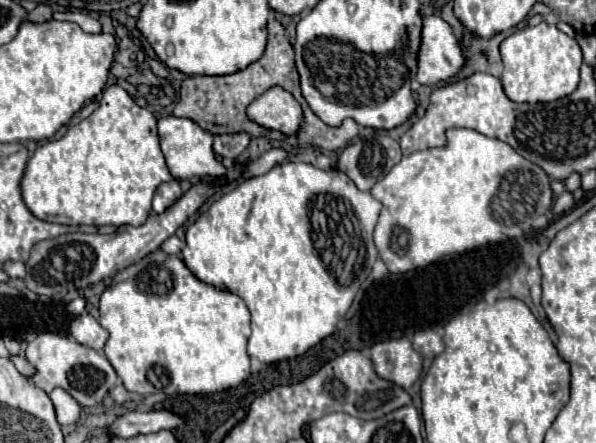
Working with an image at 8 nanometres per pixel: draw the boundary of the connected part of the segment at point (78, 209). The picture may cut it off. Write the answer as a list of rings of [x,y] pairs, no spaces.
[[[117,84],[103,90],[99,108],[65,134],[61,140],[51,140],[39,146],[33,158],[27,162],[25,176],[21,182],[23,200],[27,208],[41,220],[57,224],[131,224],[141,226],[151,214],[151,200],[159,184],[173,180],[167,170],[157,134],[157,120],[147,110],[135,104],[135,100]]]

